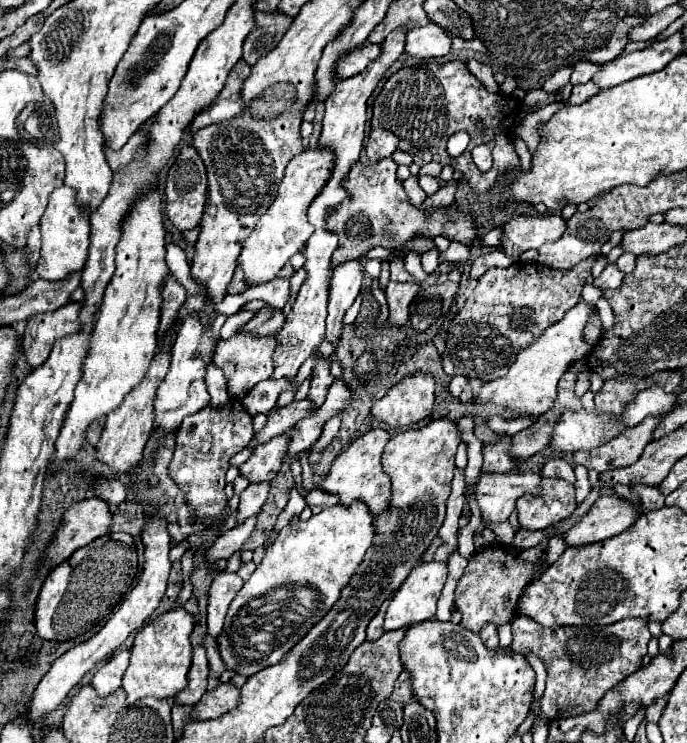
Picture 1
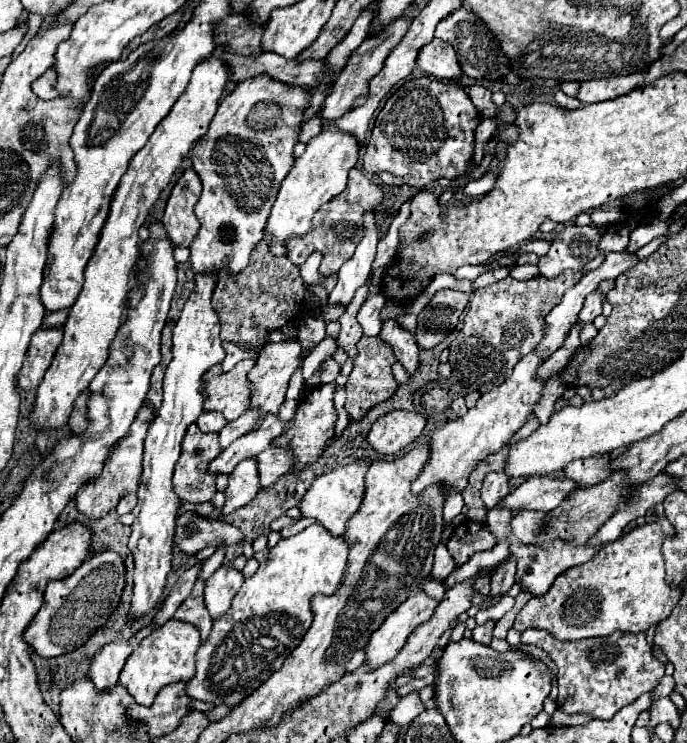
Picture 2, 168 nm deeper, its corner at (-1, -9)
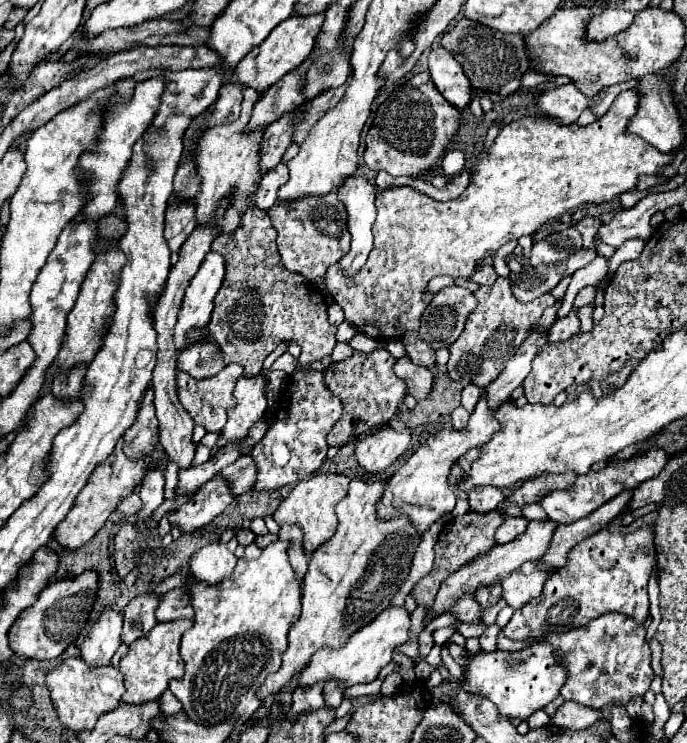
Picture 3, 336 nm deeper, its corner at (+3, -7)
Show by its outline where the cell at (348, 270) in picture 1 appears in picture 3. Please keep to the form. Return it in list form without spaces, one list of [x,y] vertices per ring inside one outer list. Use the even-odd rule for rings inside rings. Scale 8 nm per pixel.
[[[364,171],[350,175],[338,189],[338,199],[348,211],[348,231],[352,235],[352,249],[338,263],[346,277],[354,277],[366,263],[372,249],[372,223],[376,219],[376,189],[368,183]]]

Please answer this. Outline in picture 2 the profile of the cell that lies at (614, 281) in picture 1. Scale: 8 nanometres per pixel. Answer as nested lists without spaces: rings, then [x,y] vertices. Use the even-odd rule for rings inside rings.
[[[600,291],[590,293],[590,297],[586,297],[582,311],[578,313],[578,323],[592,323],[598,315],[602,315],[602,301],[604,295],[600,295]]]

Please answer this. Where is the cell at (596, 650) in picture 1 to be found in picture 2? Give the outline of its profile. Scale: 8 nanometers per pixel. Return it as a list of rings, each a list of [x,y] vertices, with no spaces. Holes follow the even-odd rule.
[[[526,629],[520,635],[520,643],[544,649],[550,655],[550,659],[556,663],[556,667],[558,667],[556,703],[558,703],[558,707],[562,707],[568,713],[590,713],[594,719],[610,719],[622,707],[636,701],[642,693],[652,691],[664,677],[664,663],[660,663],[652,657],[652,649],[650,649],[644,633],[616,631],[606,637],[594,637],[594,639],[582,639],[582,641],[558,641],[556,637],[550,637],[550,633],[546,633],[546,631]]]

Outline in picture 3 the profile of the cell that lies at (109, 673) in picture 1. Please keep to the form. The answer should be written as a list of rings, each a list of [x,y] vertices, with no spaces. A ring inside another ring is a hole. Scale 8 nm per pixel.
[[[104,609],[94,629],[82,643],[82,659],[90,667],[110,665],[116,649],[122,643],[122,613],[116,609]]]

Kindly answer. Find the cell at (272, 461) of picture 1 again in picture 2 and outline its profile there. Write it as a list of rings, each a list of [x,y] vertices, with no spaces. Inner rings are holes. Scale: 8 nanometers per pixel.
[[[246,459],[246,461],[240,461],[236,465],[236,469],[230,473],[228,487],[226,487],[226,493],[224,493],[226,501],[224,501],[224,507],[222,507],[222,515],[228,515],[228,513],[236,511],[238,507],[244,507],[262,489],[262,487],[258,487],[256,469],[258,467],[254,465],[254,459]]]

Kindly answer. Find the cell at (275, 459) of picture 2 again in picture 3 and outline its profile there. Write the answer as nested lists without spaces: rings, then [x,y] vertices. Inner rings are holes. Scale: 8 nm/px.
[[[242,455],[236,463],[222,469],[222,475],[232,483],[232,493],[242,495],[246,491],[254,489],[258,467],[250,455]]]

